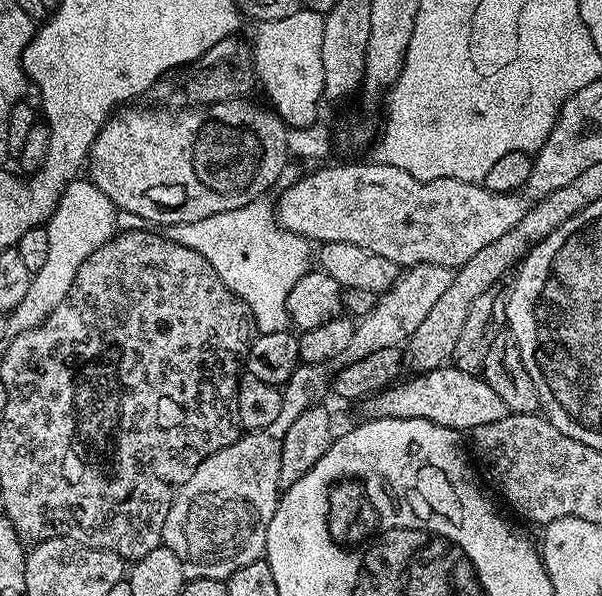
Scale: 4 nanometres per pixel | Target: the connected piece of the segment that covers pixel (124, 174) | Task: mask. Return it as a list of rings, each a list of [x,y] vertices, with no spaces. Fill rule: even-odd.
[[[239,98],[236,100],[225,100],[223,104],[207,104],[205,106],[190,106],[187,107],[187,112],[169,112],[166,108],[130,108],[134,106],[126,106],[123,107],[121,110],[115,111],[113,115],[111,115],[110,119],[106,121],[105,124],[102,125],[102,129],[100,130],[100,134],[96,139],[94,139],[94,145],[90,148],[90,154],[88,157],[88,172],[90,168],[90,173],[88,173],[89,179],[93,181],[93,184],[99,188],[99,190],[103,191],[104,194],[108,196],[108,198],[111,199],[111,201],[115,204],[116,208],[118,210],[121,210],[123,213],[131,212],[134,216],[139,216],[142,220],[147,220],[147,225],[150,226],[158,226],[154,224],[162,224],[161,226],[169,226],[171,224],[183,224],[184,222],[200,222],[200,218],[208,218],[212,214],[220,214],[224,210],[236,210],[240,206],[244,206],[248,202],[252,202],[253,200],[259,199],[263,195],[262,192],[265,190],[265,188],[270,188],[275,183],[276,185],[281,181],[282,178],[282,172],[286,168],[286,165],[288,163],[288,157],[286,157],[286,151],[291,151],[291,144],[285,141],[286,131],[287,131],[287,125],[282,123],[282,120],[278,115],[276,115],[269,107],[263,106],[261,108],[258,104],[253,104],[252,101],[250,101],[250,98]]]

